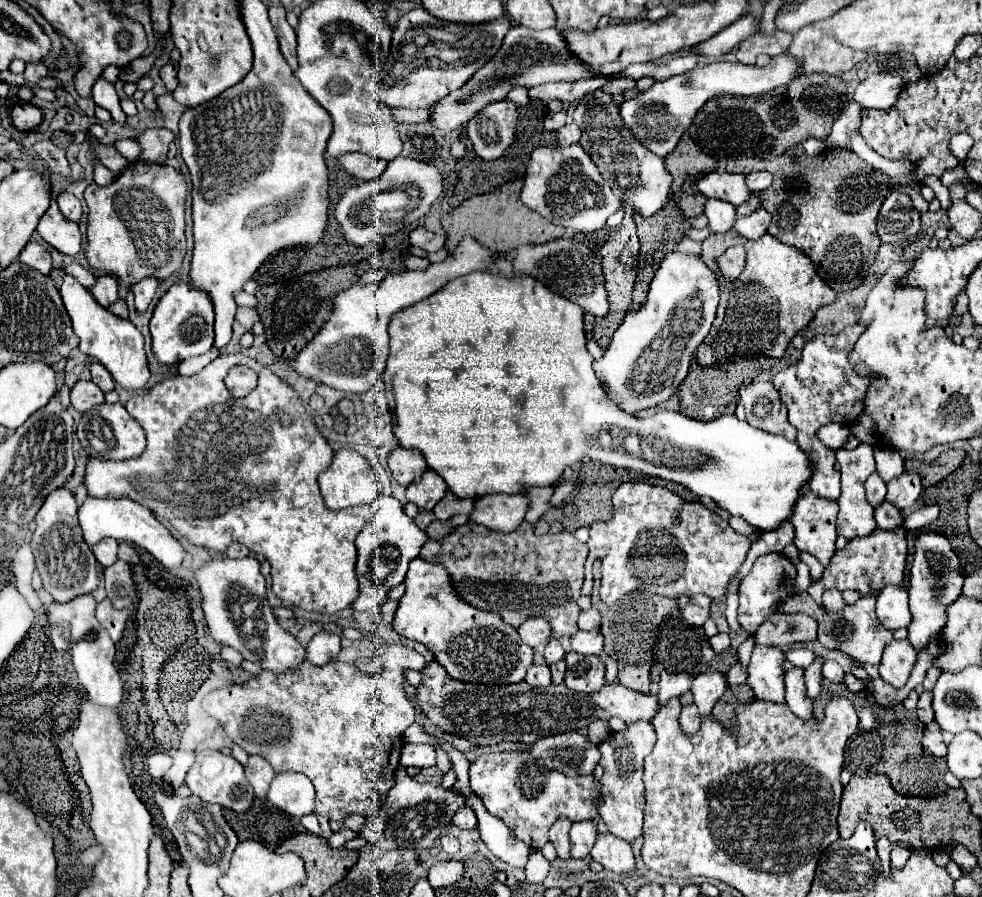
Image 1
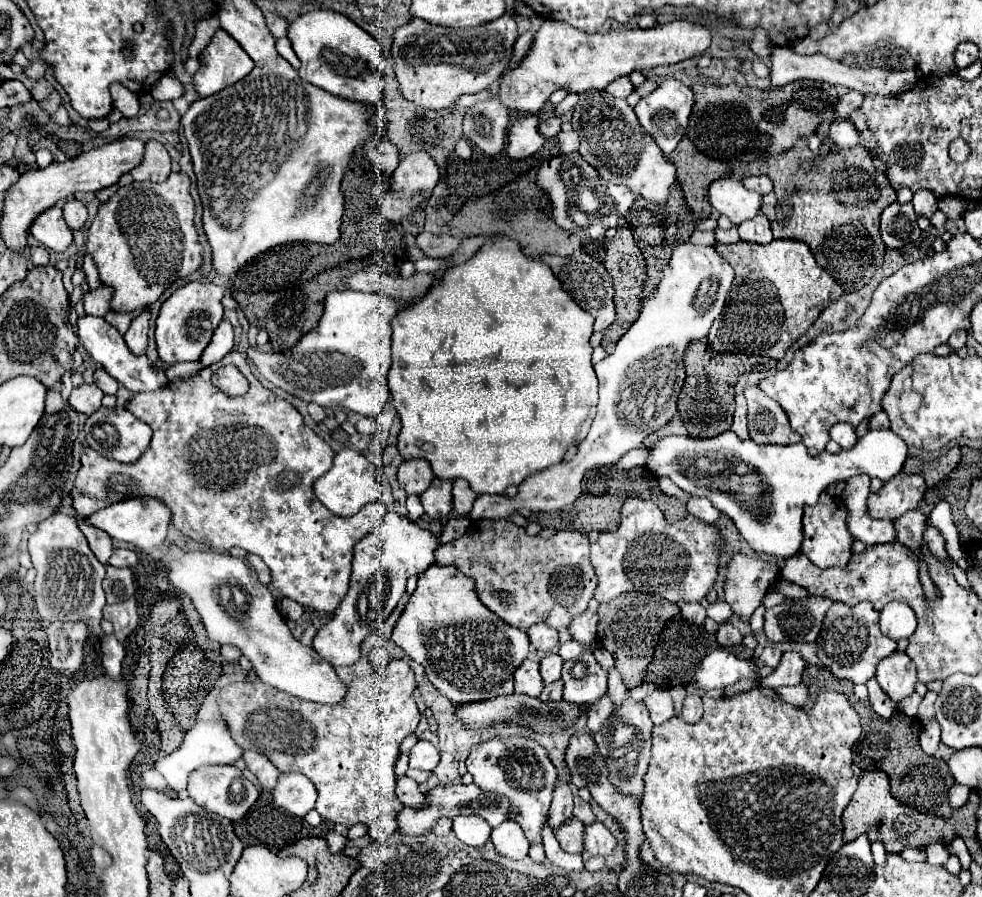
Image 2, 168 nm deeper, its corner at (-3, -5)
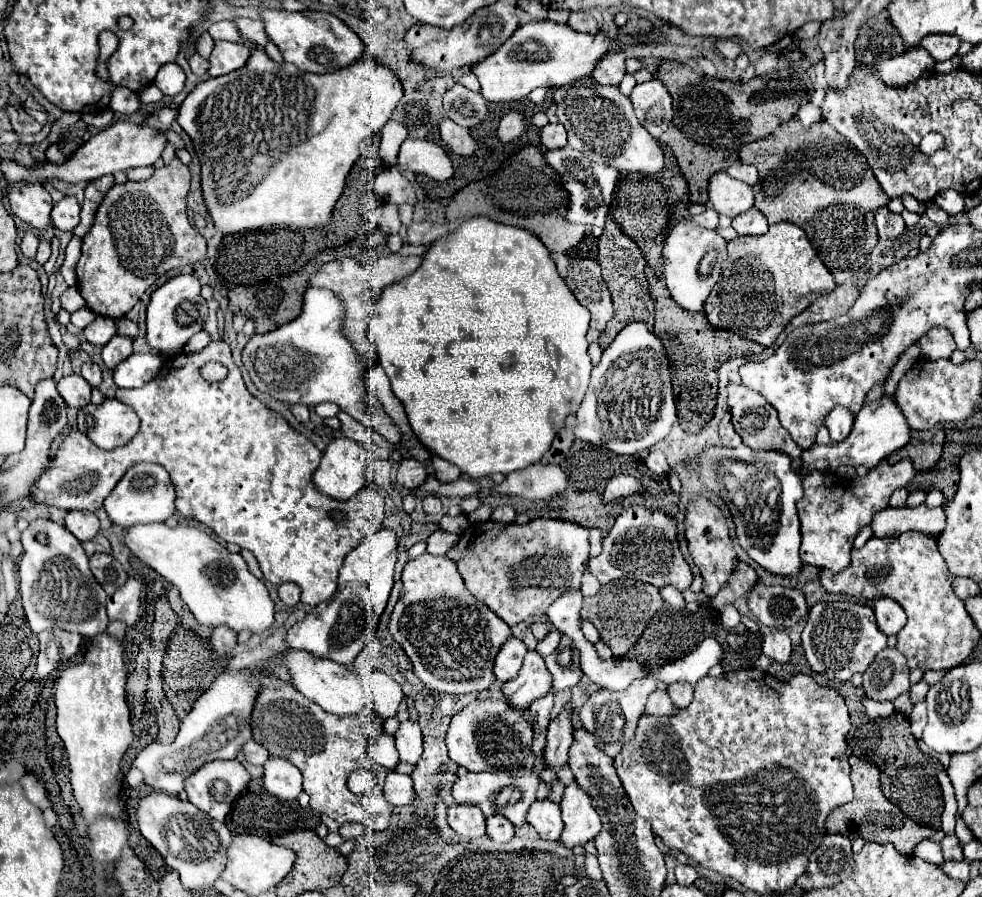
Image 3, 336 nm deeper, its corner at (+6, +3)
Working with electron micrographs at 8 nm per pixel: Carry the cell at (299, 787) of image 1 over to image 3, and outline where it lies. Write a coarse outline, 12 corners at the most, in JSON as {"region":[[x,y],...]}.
{"region":[[288,759],[264,765],[264,787],[282,801],[302,793],[302,773]]}

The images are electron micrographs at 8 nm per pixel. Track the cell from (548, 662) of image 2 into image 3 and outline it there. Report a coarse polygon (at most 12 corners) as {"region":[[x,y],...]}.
{"region":[[528,651],[520,673],[502,685],[512,707],[552,689],[540,653]]}

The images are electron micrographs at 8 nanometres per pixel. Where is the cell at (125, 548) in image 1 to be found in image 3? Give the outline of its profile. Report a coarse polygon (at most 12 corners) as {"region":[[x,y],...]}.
{"region":[[104,535],[82,543],[88,555],[110,553],[110,541]]}

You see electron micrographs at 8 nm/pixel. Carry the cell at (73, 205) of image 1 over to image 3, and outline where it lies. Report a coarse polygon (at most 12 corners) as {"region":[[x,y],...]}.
{"region":[[74,197],[60,199],[52,209],[52,223],[72,231],[80,221]]}

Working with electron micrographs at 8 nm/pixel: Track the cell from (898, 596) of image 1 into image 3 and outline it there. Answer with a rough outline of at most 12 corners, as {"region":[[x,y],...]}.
{"region":[[888,597],[874,603],[878,627],[896,635],[906,625],[904,609]]}

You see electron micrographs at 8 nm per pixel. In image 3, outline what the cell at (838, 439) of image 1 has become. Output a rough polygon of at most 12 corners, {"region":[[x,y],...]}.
{"region":[[844,407],[832,409],[826,427],[832,441],[844,441],[854,423]]}

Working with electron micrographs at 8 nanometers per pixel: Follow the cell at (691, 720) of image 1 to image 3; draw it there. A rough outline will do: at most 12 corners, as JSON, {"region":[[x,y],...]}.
{"region":[[672,683],[668,687],[676,709],[692,703],[692,685]]}

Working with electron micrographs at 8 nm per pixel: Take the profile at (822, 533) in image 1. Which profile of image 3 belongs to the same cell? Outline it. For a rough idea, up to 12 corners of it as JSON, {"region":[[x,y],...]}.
{"region":[[882,461],[864,479],[812,473],[798,501],[808,565],[842,571],[872,513],[916,475]]}

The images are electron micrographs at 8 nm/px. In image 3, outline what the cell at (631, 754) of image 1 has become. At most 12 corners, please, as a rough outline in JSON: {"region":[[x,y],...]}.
{"region":[[652,675],[620,693],[596,691],[580,721],[612,759],[636,733]]}

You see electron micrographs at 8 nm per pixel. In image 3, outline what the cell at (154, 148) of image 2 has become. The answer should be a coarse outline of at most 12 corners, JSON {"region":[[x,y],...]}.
{"region":[[154,165],[136,167],[126,171],[132,181],[148,179],[154,173]]}

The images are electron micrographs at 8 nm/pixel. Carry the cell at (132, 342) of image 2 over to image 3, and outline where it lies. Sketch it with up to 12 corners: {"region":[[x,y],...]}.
{"region":[[114,335],[102,349],[102,361],[114,369],[132,355],[132,337]]}

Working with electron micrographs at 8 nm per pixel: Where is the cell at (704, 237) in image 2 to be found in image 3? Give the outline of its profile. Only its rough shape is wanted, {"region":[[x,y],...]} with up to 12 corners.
{"region":[[708,205],[702,215],[690,217],[690,221],[706,227],[718,227],[718,213]]}

